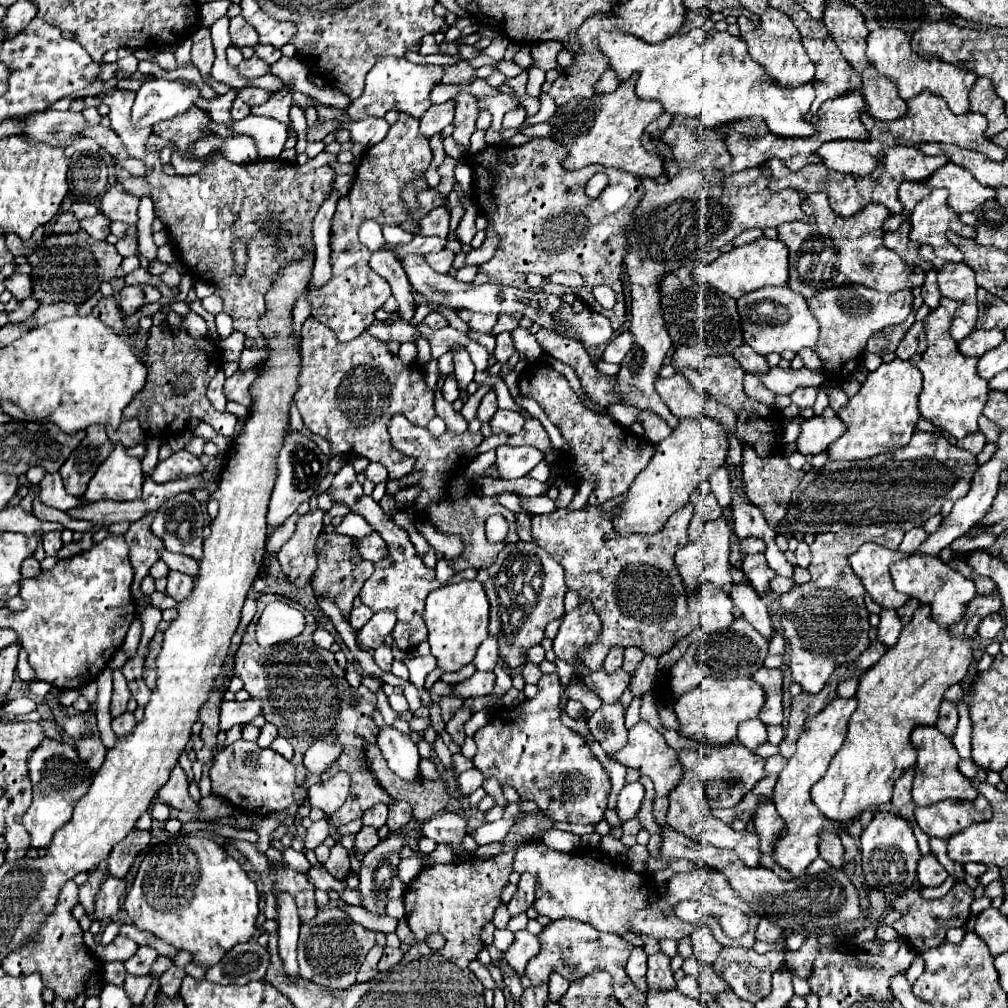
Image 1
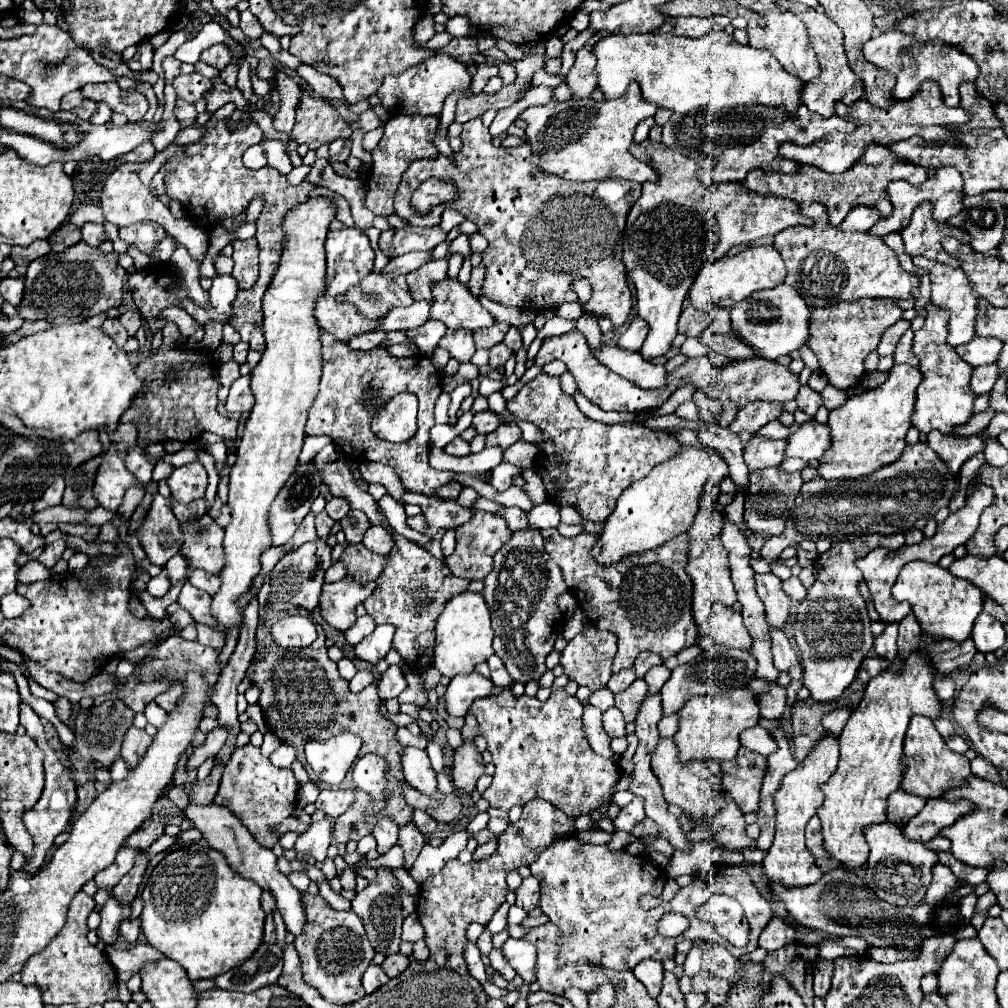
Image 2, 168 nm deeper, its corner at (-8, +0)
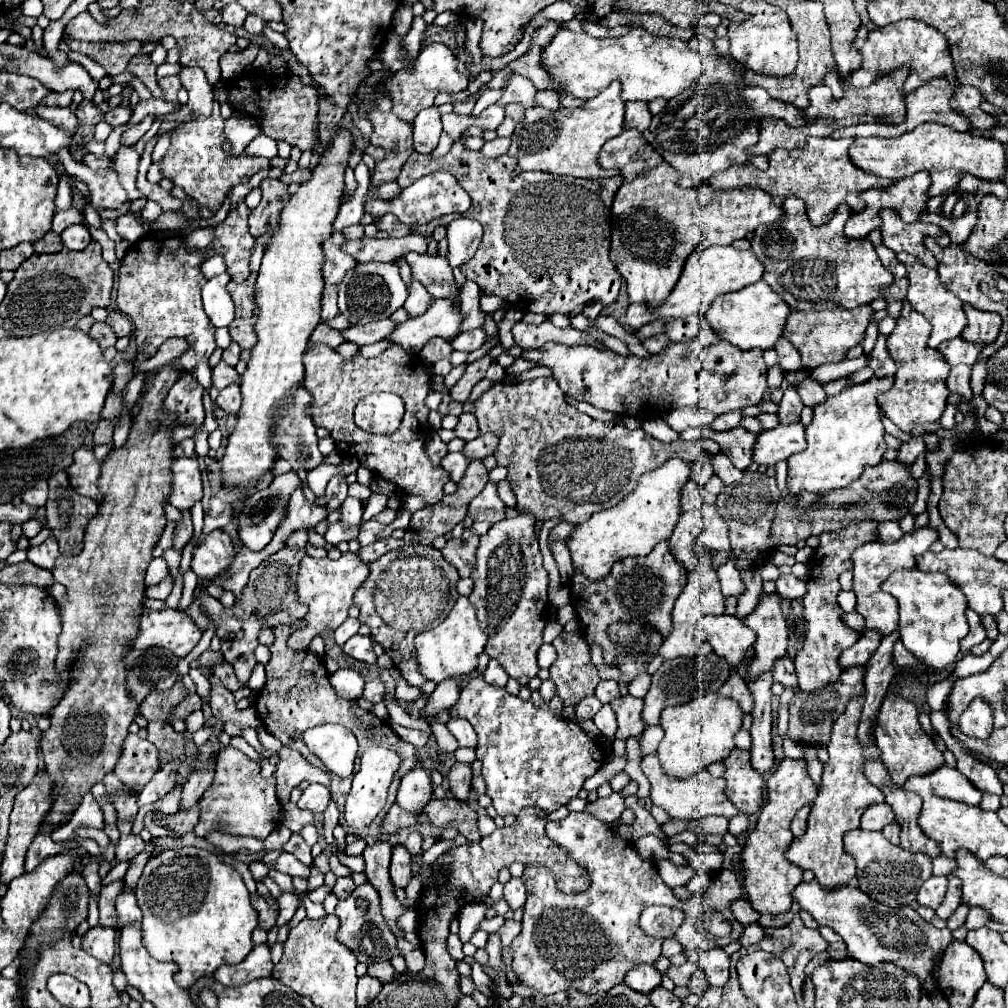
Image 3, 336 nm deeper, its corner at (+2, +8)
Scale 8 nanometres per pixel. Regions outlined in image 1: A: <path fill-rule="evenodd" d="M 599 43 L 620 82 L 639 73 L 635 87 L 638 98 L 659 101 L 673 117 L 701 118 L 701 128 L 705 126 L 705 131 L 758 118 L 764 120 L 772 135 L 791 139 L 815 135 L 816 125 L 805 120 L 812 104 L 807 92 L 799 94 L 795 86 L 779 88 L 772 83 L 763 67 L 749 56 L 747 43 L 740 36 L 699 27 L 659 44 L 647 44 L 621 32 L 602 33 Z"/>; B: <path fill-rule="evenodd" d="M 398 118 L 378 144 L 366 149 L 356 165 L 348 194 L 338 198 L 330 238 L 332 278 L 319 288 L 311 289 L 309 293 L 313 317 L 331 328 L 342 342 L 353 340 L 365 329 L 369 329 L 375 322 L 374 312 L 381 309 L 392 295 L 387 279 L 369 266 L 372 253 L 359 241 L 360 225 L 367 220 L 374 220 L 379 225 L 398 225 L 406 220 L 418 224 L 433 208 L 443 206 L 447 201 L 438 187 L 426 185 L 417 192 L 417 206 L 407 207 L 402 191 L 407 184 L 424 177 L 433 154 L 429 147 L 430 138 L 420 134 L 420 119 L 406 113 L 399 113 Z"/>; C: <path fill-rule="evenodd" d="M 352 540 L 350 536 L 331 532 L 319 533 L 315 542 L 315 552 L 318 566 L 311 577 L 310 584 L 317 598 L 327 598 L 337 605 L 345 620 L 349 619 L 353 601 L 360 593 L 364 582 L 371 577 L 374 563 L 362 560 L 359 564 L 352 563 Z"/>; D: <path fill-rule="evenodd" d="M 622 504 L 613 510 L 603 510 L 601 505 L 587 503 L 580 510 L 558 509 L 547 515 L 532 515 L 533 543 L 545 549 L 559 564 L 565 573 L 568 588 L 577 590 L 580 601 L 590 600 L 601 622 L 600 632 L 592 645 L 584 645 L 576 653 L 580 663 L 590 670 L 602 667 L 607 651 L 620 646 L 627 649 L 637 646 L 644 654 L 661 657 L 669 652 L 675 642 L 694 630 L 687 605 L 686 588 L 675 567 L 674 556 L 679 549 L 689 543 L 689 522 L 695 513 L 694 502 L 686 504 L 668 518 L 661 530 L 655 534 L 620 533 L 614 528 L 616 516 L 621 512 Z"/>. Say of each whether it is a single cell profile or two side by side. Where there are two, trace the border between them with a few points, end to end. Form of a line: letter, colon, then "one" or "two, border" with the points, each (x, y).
A: one
B: one
C: one
D: one

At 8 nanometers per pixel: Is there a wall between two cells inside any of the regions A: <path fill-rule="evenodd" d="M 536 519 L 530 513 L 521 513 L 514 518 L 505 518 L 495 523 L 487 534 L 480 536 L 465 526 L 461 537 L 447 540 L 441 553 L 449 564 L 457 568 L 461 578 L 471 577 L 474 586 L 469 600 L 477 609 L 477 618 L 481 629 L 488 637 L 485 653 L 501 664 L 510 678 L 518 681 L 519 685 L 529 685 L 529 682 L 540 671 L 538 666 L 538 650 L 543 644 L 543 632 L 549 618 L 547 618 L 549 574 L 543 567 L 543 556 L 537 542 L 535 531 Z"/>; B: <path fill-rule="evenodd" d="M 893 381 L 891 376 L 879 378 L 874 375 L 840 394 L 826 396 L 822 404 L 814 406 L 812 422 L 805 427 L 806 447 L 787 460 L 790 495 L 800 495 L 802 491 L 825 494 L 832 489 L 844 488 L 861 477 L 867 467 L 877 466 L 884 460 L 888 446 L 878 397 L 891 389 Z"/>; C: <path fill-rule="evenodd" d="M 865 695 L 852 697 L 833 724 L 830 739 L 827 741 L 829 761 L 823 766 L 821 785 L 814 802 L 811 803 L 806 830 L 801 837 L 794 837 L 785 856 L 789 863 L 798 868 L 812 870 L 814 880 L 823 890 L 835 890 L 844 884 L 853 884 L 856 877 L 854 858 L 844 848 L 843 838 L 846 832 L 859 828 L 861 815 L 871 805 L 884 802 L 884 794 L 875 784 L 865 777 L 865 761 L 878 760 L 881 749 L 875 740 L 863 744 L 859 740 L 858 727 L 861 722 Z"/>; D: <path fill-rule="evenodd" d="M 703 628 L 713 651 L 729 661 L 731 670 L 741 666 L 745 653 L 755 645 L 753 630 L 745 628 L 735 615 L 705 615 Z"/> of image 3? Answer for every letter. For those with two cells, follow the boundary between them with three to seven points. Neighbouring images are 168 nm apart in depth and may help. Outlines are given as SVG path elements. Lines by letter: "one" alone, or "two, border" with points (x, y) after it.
A: two, border (480, 537), (475, 553), (475, 565), (470, 576)
B: one
C: one
D: one

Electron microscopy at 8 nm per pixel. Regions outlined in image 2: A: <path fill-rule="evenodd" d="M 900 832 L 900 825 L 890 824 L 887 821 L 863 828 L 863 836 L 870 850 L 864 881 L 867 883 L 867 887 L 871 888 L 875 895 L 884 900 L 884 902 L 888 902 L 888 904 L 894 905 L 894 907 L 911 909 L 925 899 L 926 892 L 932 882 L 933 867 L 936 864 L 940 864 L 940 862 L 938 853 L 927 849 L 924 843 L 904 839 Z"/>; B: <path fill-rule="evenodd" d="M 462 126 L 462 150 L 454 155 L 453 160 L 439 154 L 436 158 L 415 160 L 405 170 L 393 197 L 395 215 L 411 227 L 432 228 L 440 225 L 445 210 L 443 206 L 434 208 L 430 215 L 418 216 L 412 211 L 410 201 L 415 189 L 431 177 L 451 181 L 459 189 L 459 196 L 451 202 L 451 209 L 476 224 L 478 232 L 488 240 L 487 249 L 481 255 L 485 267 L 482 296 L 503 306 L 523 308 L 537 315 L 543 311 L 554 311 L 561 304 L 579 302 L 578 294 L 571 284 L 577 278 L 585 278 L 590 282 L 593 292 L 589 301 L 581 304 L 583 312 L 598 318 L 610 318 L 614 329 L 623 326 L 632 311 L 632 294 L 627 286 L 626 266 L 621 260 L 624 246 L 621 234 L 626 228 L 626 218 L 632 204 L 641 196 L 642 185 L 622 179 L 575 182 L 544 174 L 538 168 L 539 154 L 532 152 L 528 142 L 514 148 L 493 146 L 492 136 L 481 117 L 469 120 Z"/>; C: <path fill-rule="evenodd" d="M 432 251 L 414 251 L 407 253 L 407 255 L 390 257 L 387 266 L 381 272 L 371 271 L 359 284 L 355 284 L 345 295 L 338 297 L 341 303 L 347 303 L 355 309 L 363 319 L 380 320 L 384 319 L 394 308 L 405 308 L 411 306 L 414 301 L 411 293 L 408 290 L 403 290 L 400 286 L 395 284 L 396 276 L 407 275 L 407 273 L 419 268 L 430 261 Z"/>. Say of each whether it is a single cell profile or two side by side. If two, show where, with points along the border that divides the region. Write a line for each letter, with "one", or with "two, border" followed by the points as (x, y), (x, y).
A: one
B: one
C: one

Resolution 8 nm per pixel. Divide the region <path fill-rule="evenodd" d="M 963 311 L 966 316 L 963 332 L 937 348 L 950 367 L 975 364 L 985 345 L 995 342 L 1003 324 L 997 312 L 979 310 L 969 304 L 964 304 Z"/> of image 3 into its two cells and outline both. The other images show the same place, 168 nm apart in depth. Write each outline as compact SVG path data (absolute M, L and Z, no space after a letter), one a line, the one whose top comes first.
M964 304L963 311L966 316L966 326L960 334L962 339L985 345L995 342L1003 324L1001 314L979 310L969 304Z
M959 335L952 338L952 340L941 343L937 351L941 353L943 359L950 367L956 367L960 364L975 364L983 348L985 348L985 344L970 343L969 340L964 340L962 336Z

